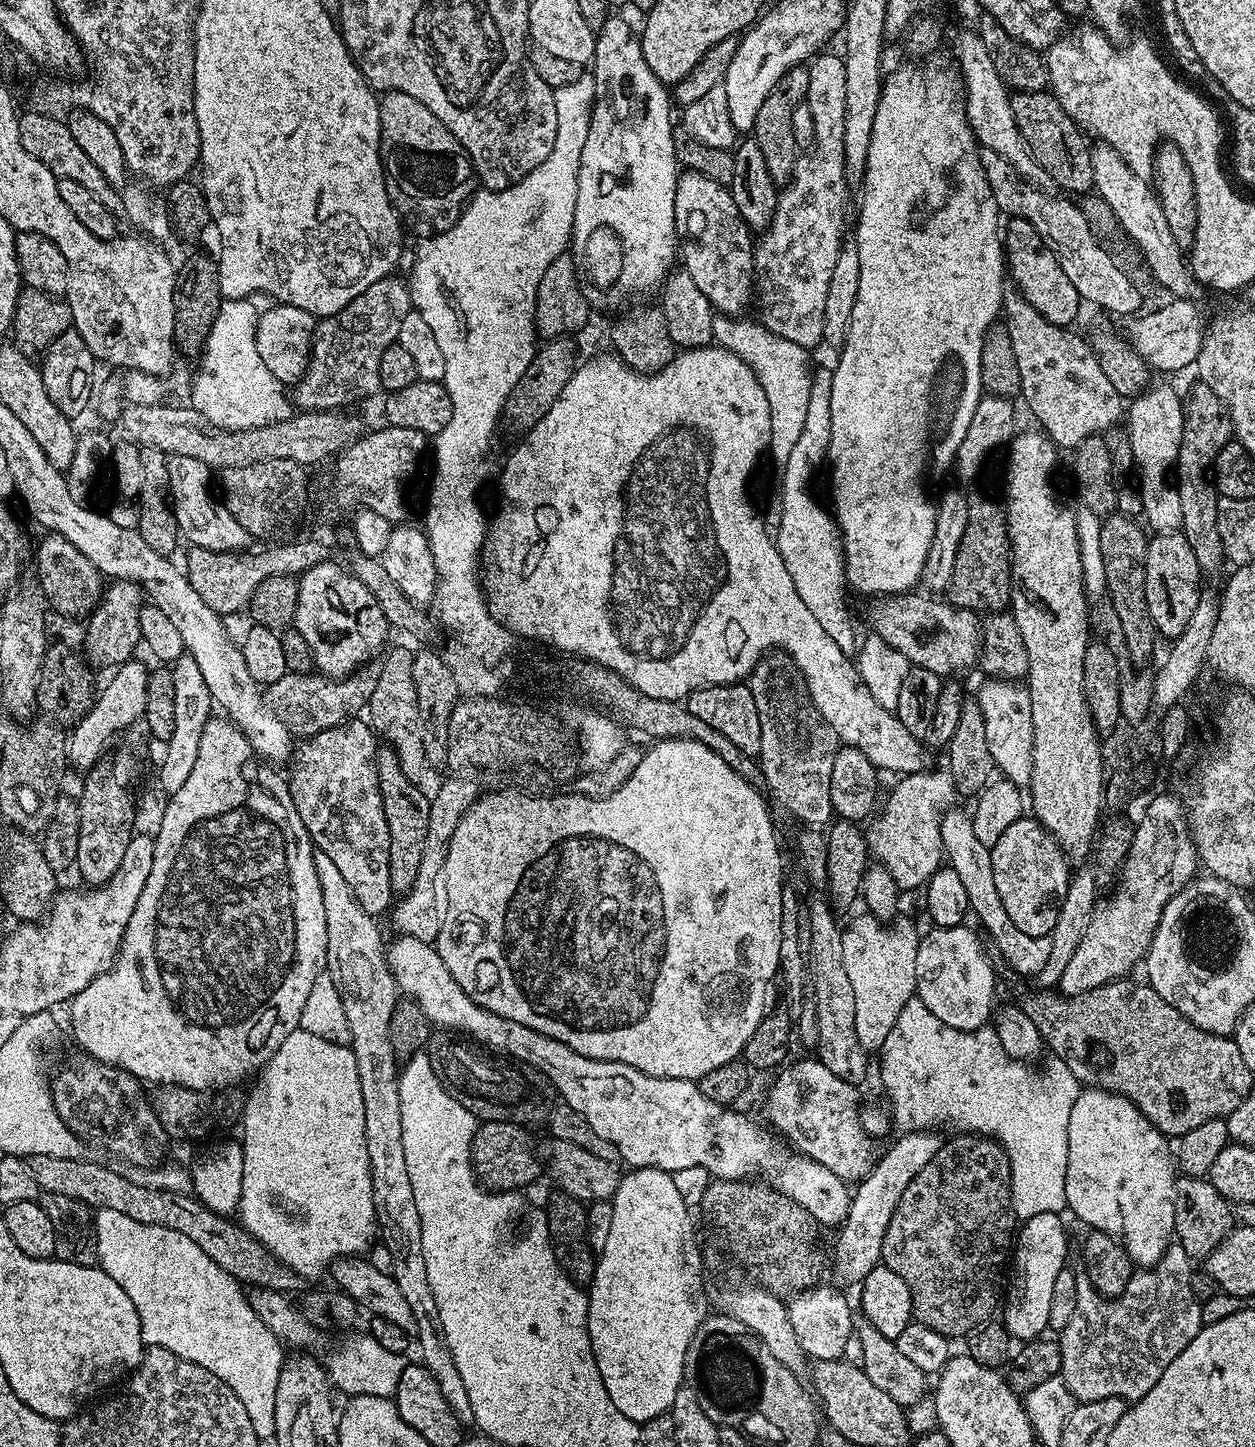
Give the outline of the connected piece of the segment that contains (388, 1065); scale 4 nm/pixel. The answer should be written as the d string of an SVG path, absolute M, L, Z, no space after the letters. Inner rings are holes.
M314 851L314 870L318 870L318 886L322 886L322 906L326 909L326 970L338 986L338 998L342 998L342 1010L346 1010L346 1022L350 1026L350 1047L358 1070L358 1086L362 1090L364 1107L364 1133L366 1134L366 1158L370 1158L370 1182L372 1201L376 1211L378 1240L391 1257L391 1269L398 1290L410 1305L414 1314L414 1344L420 1347L419 1363L438 1382L446 1406L461 1425L472 1424L470 1394L462 1383L462 1374L454 1366L450 1346L446 1342L446 1330L442 1330L442 1317L438 1314L438 1302L434 1302L434 1290L430 1290L430 1277L426 1274L426 1259L422 1250L422 1222L414 1204L413 1187L406 1170L405 1151L402 1146L402 1113L399 1106L398 1053L390 1042L390 1014L398 999L396 979L388 968L386 940L380 937L377 917L368 916L366 910L354 898L346 878L322 854Z

